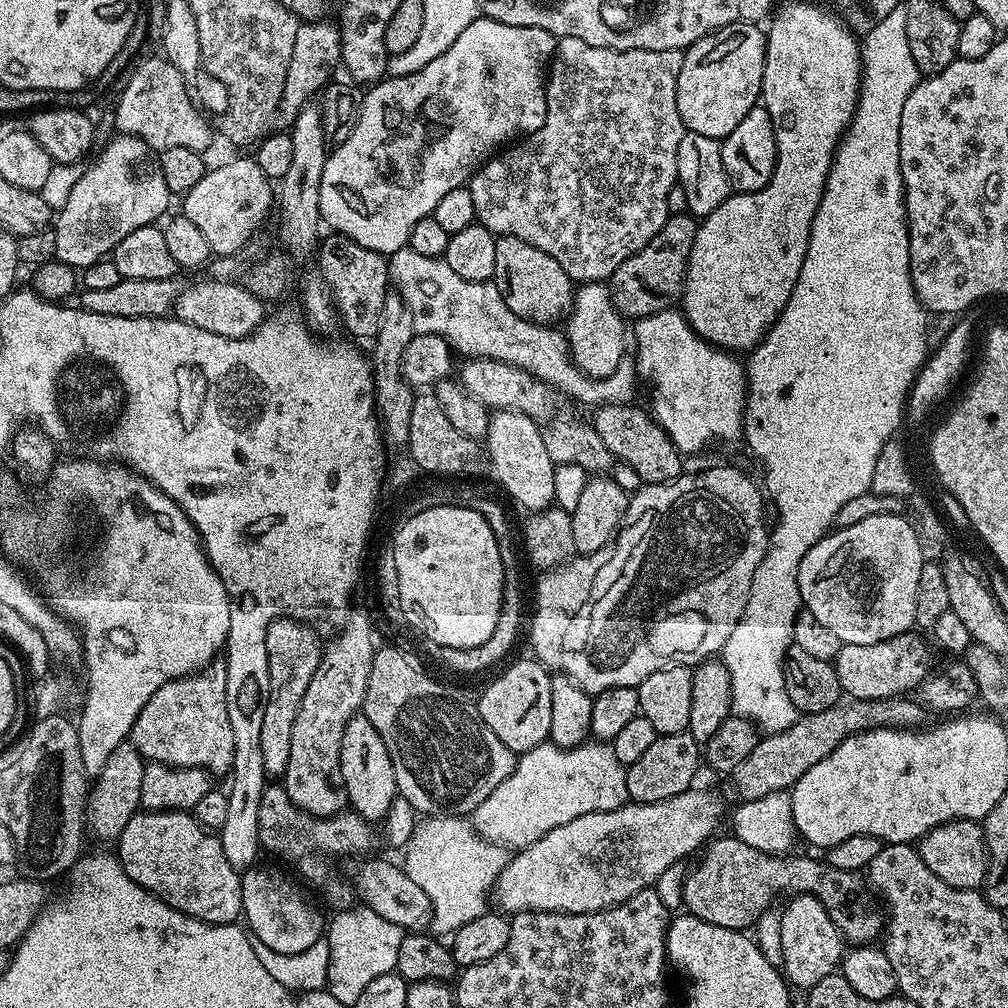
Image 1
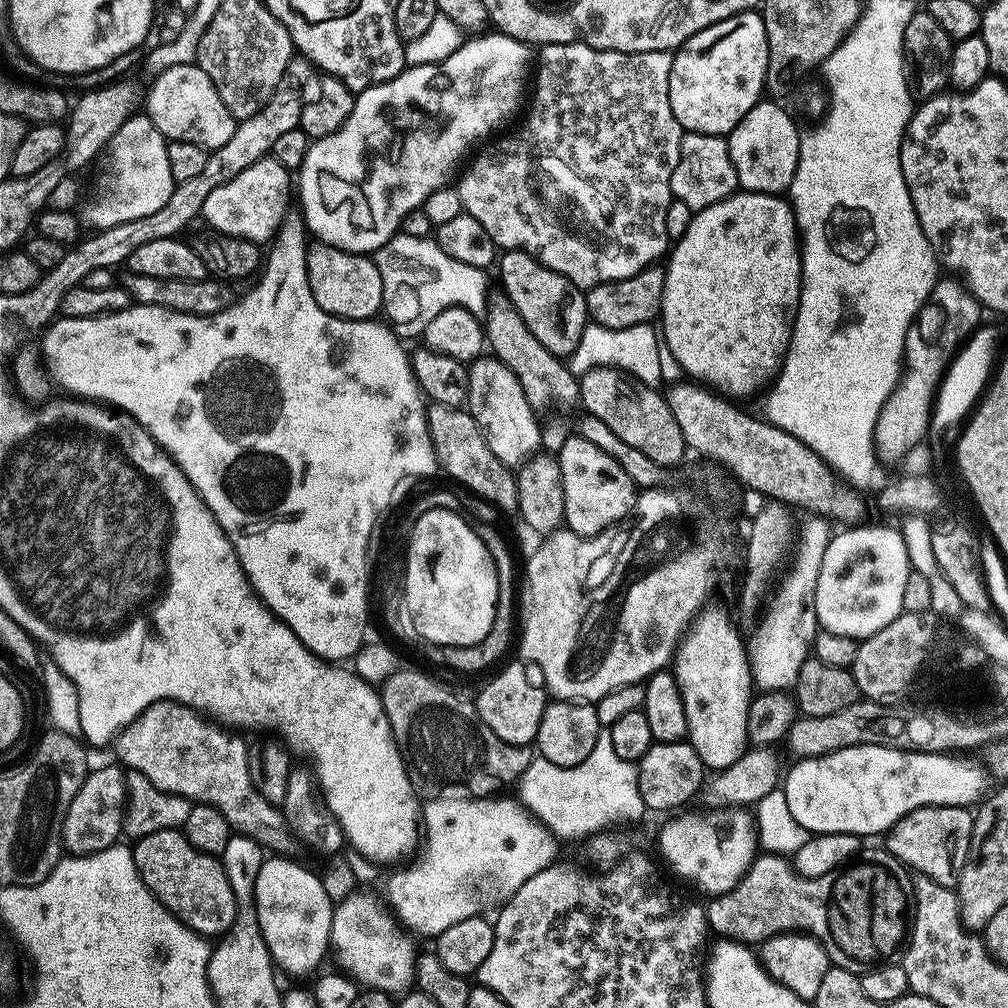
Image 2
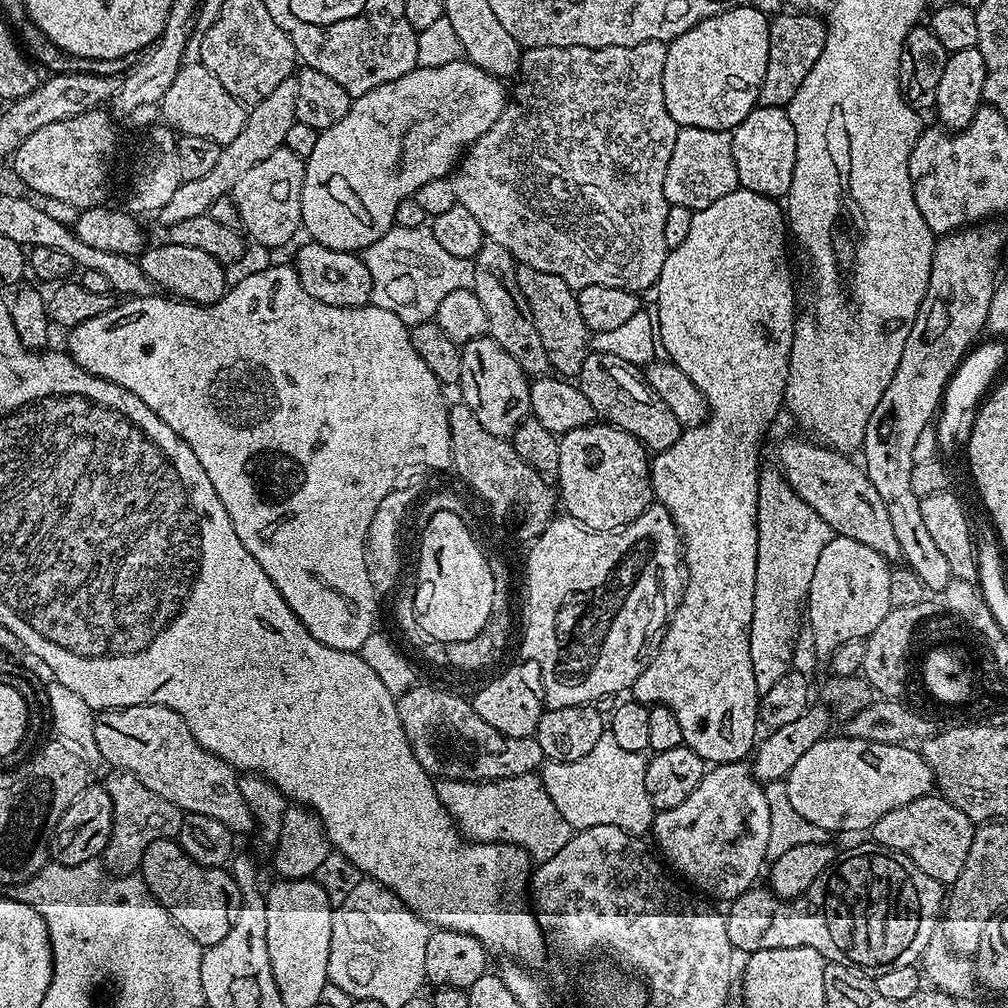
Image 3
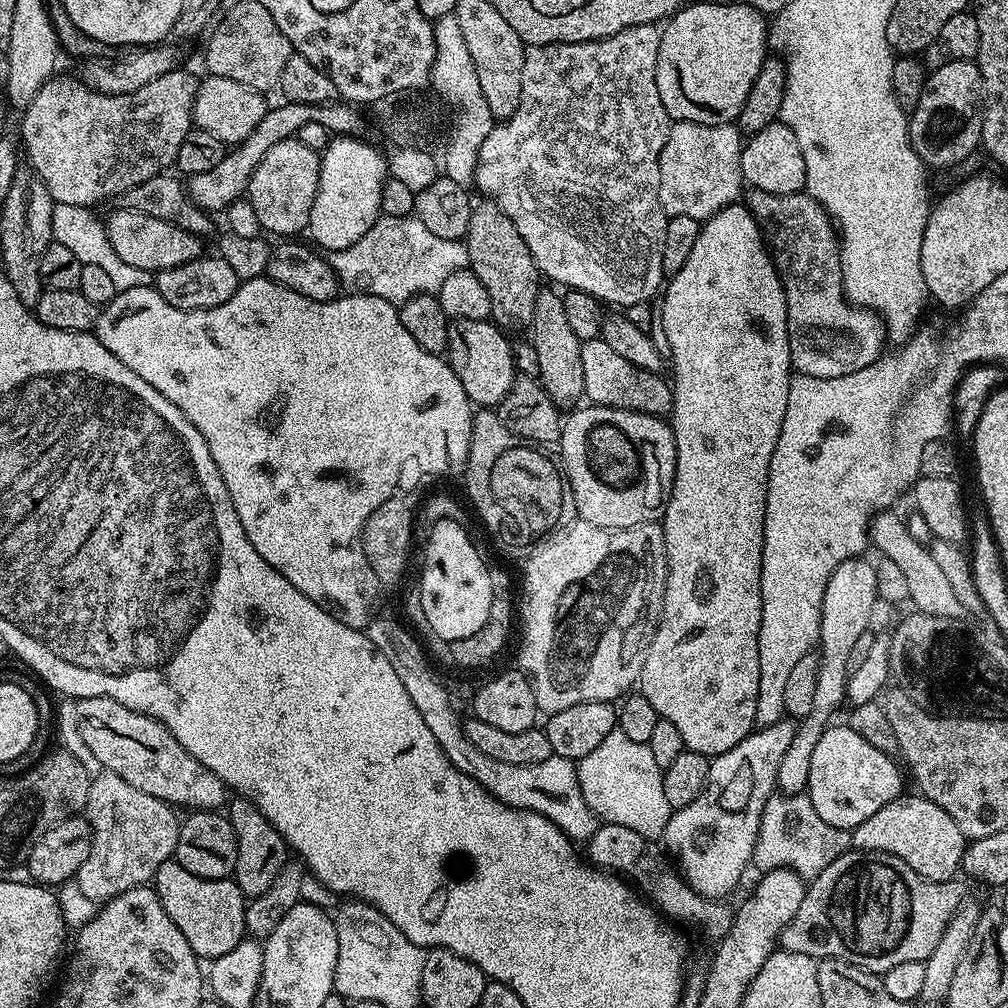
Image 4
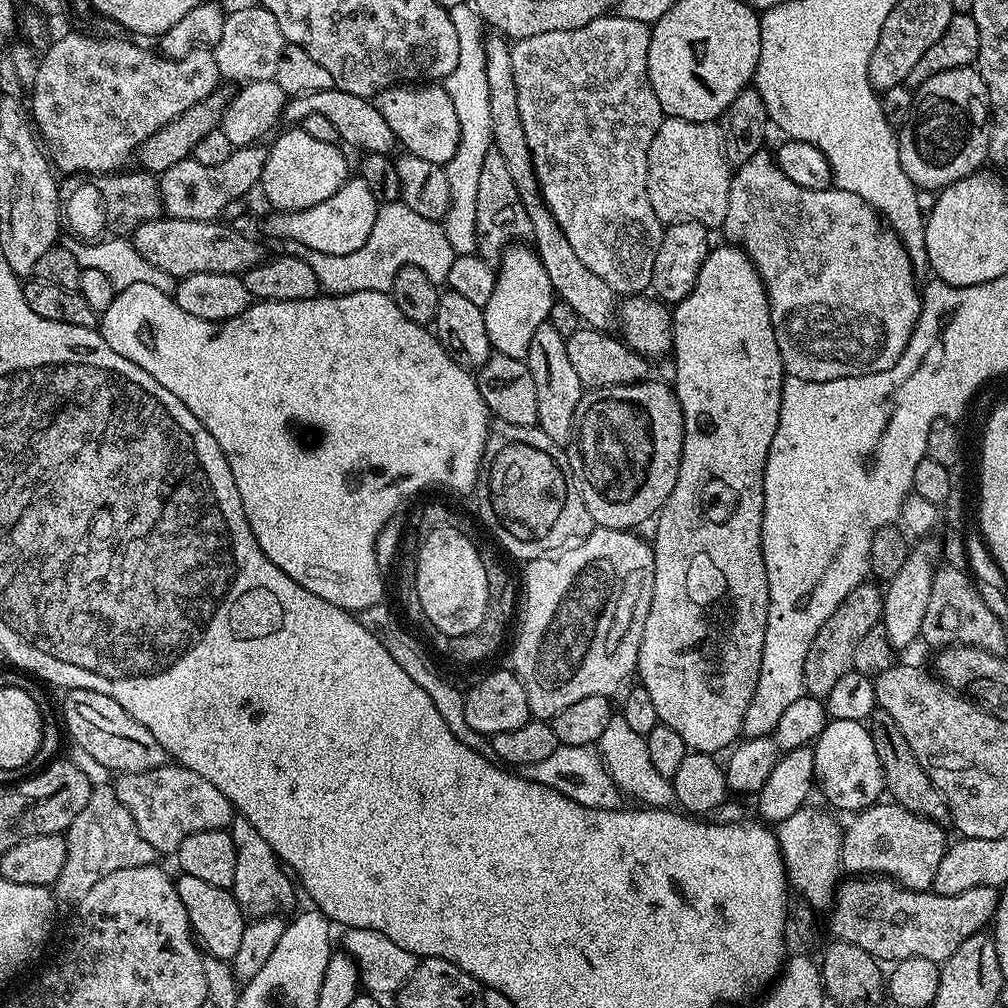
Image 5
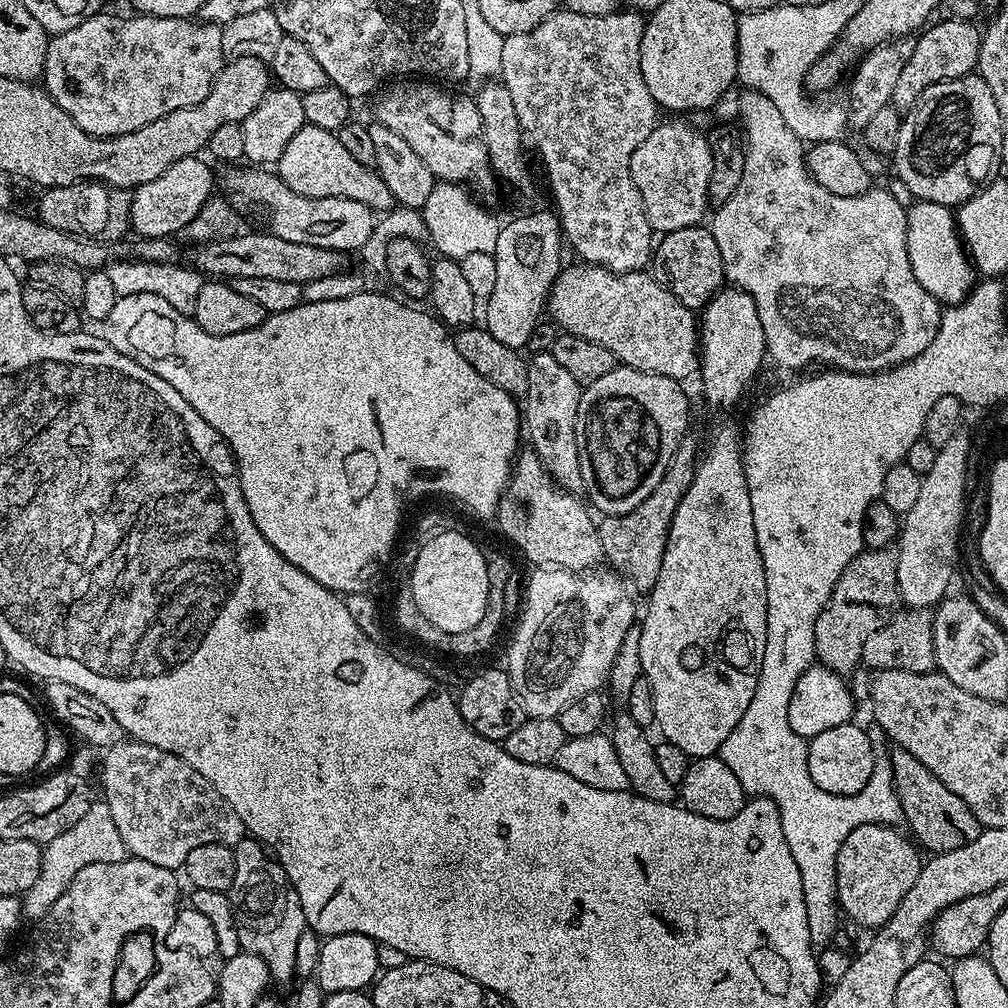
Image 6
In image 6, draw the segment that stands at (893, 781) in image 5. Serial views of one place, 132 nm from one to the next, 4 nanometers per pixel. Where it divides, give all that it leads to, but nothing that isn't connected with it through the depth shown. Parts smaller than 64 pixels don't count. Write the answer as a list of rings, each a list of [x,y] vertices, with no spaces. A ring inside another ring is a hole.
[[[897,747],[892,752],[892,773],[896,793],[904,811],[903,823],[908,824],[907,831],[914,837],[915,843],[925,853],[935,854],[959,850],[969,842],[974,842],[974,838],[978,838],[982,831],[982,826],[978,818],[974,818],[970,806],[966,806],[966,802],[962,802],[962,798],[958,798],[954,790],[938,782],[938,778],[934,778],[934,774],[930,774],[930,770],[926,770],[926,766],[922,766],[922,762],[914,758],[914,754]]]

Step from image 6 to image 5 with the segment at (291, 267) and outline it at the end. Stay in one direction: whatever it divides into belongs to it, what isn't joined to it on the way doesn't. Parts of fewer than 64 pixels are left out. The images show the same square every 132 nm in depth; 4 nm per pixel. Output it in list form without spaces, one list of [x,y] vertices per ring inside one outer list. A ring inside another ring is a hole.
[[[165,215],[159,220],[142,222],[130,237],[134,250],[173,278],[190,274],[243,274],[262,259],[260,248],[248,236],[235,232],[235,227],[216,220],[179,220]]]

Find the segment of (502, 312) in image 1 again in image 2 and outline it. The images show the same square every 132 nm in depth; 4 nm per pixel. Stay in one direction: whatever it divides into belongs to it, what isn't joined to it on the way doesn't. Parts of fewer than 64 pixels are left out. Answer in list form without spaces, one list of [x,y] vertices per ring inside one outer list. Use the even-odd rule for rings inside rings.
[[[397,234],[391,236],[374,253],[374,259],[378,266],[378,274],[382,274],[383,315],[389,316],[387,319],[390,321],[391,327],[401,338],[419,337],[426,330],[426,326],[430,326],[430,321],[436,315],[442,314],[442,310],[465,308],[470,314],[479,318],[488,311],[490,305],[490,295],[488,296],[489,273],[485,269],[466,266],[466,262],[457,262],[455,258],[450,258],[450,254],[446,254],[446,250],[437,246],[435,239],[410,238],[403,234]],[[589,322],[582,330],[582,338],[572,351],[572,355],[567,357],[566,363],[577,374],[583,374],[595,368],[614,368],[618,372],[627,374],[631,379],[645,384],[647,388],[656,388],[659,380],[664,376],[665,357],[662,355],[661,337],[657,329],[656,332],[654,329],[652,324],[639,324],[614,330]]]

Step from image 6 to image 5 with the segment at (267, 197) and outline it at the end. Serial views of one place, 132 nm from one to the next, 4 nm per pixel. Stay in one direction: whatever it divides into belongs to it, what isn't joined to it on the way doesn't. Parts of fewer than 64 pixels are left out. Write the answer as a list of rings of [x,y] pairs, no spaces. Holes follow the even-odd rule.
[[[349,178],[338,194],[330,194],[330,198],[326,198],[326,202],[318,202],[318,206],[310,206],[301,212],[273,211],[268,220],[268,232],[277,236],[277,241],[302,242],[302,246],[322,250],[322,254],[350,254],[359,250],[366,243],[366,238],[370,238],[377,207],[374,194],[370,194],[370,186],[366,186],[362,179]]]

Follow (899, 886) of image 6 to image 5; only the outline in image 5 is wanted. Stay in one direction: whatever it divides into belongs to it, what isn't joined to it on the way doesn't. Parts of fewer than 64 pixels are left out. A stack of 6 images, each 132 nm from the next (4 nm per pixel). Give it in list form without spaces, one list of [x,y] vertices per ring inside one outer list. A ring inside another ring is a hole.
[[[877,802],[863,812],[855,813],[848,826],[843,829],[841,838],[840,863],[843,871],[848,874],[875,874],[886,876],[889,880],[909,888],[915,892],[926,892],[931,889],[934,874],[938,874],[938,866],[942,863],[944,852],[950,843],[949,837],[944,837],[944,832],[935,820],[927,820],[924,816],[914,814],[895,802]]]

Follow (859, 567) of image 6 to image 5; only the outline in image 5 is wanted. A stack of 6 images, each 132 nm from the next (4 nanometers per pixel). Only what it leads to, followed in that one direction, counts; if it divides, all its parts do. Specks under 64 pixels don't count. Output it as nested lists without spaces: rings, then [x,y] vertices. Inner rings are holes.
[[[865,582],[850,590],[838,610],[834,610],[834,614],[822,622],[818,634],[814,634],[814,642],[810,642],[810,650],[806,650],[804,667],[804,691],[809,697],[826,698],[830,690],[834,690],[838,678],[853,671],[854,649],[871,628],[881,623],[884,614],[884,598],[881,589],[875,586],[875,583]]]

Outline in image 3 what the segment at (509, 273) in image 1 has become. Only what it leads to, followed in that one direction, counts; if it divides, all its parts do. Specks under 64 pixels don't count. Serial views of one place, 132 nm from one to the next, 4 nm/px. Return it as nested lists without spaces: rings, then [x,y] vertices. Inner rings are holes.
[[[517,263],[516,273],[518,290],[522,290],[530,306],[534,327],[542,338],[542,346],[546,346],[546,358],[551,371],[564,378],[579,377],[582,362],[590,351],[590,333],[578,311],[576,292],[566,282],[562,282],[558,274],[546,274],[546,270],[534,270],[534,266]]]

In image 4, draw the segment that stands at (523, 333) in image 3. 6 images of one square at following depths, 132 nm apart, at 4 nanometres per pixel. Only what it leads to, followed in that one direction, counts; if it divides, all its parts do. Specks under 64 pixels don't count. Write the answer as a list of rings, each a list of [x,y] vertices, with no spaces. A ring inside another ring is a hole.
[[[487,198],[473,203],[470,214],[470,226],[466,243],[468,245],[468,267],[486,286],[486,294],[490,294],[491,319],[497,328],[520,328],[531,325],[534,314],[536,296],[542,291],[542,277],[536,268],[534,258],[522,242],[522,234],[506,218],[506,214],[493,200]]]

